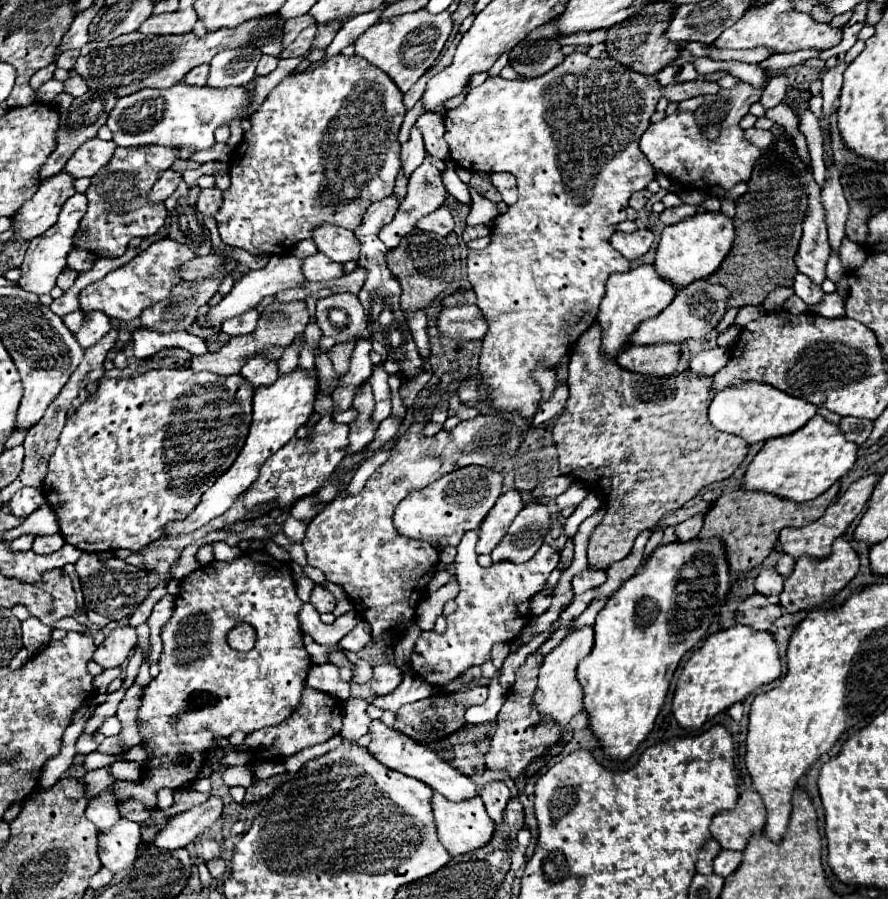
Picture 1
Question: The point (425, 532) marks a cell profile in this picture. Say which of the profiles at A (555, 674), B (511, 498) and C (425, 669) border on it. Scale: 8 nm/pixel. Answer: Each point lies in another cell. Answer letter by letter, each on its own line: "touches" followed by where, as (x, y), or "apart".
A: apart
B: touches (490, 509)
C: touches (464, 533)

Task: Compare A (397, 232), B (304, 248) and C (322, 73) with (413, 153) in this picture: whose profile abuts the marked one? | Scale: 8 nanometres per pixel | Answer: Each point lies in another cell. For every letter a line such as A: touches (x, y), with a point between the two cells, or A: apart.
A: touches (416, 167)
B: apart
C: touches (399, 156)

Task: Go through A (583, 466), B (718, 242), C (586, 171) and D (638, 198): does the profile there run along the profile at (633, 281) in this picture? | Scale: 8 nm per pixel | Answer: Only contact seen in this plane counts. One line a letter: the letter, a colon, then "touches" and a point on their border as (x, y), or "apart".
A: touches (601, 340)
B: touches (664, 278)
C: touches (605, 289)
D: apart

